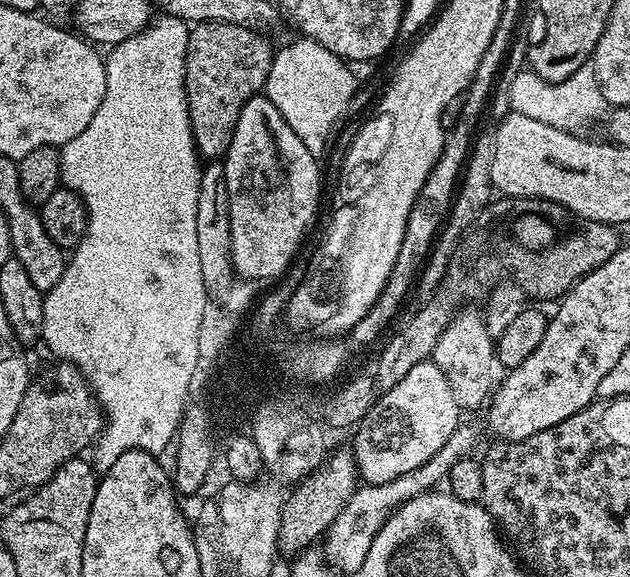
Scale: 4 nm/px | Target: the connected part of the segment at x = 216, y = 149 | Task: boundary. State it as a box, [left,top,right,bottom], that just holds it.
[184,22,275,161]

